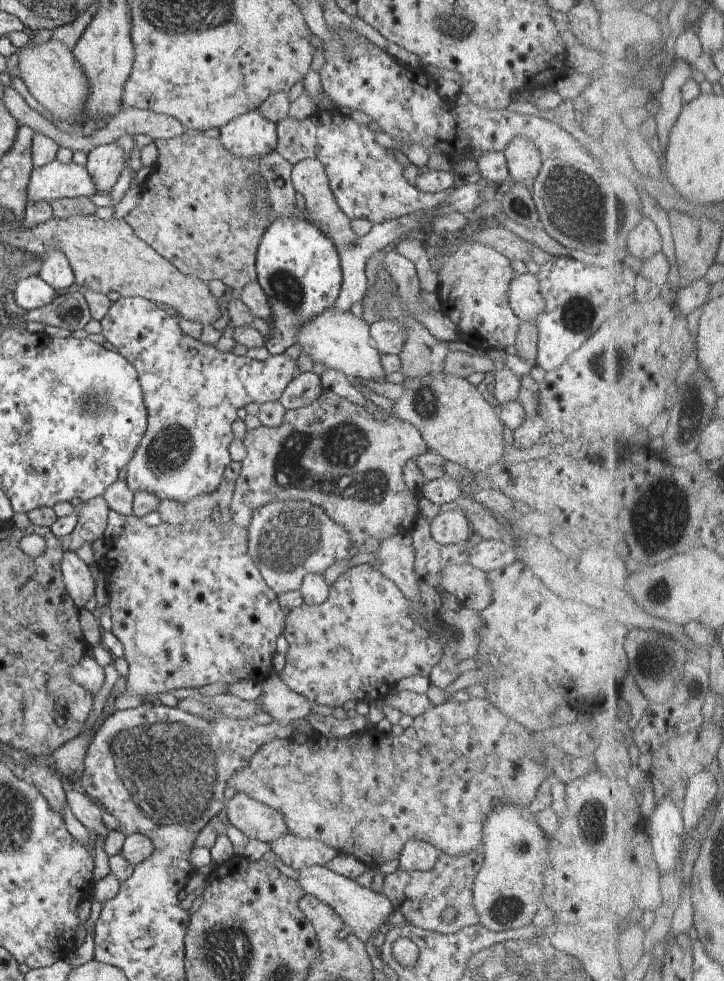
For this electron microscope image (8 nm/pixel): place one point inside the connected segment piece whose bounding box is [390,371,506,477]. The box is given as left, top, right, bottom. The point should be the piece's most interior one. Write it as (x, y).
(455, 421)

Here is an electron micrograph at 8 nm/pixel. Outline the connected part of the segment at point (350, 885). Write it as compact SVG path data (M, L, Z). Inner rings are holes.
M310 866L302 868L299 872L297 881L305 894L316 896L320 901L328 904L345 921L345 930L352 932L354 936L358 936L365 944L380 929L385 929L386 923L384 922L390 916L390 912L395 910L385 895L378 894L371 888L360 886L354 879L348 879L331 872L326 866ZM372 920L376 920L374 926L372 926Z

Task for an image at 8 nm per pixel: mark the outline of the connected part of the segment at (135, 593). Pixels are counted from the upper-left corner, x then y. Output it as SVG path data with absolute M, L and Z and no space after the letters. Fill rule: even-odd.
M135 515L126 516L126 526L118 538L112 538L112 543L104 543L108 548L106 555L96 561L100 572L105 579L112 584L110 588L110 601L108 609L112 618L112 633L124 645L124 658L128 664L128 675L126 677L126 692L140 695L151 695L166 693L181 688L197 689L206 685L216 683L235 684L240 680L252 680L254 682L265 682L273 673L273 656L276 652L276 642L284 633L286 616L282 612L280 602L276 593L268 588L266 580L260 576L260 570L250 558L248 552L248 528L236 526L234 522L221 520L218 525L214 520L201 520L186 522L177 526L170 524L158 524L148 526L143 518Z

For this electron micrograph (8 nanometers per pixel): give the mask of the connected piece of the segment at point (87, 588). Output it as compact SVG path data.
M66 550L62 554L61 574L66 593L72 598L77 609L85 608L86 602L95 595L97 588L89 566L77 554Z

